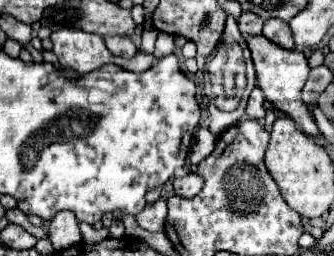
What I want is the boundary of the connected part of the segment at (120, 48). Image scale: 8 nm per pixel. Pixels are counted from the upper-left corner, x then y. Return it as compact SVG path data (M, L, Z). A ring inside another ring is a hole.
M106 36L106 46L112 54L116 56L124 56L124 58L132 58L136 54L136 46L132 44L132 40L128 36Z

